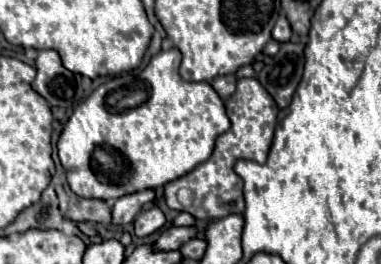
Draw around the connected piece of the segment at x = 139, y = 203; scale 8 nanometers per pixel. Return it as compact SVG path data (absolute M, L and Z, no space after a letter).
M149 189L117 199L113 209L111 209L111 223L113 225L127 225L127 223L131 223L135 219L135 215L143 209L143 205L153 201L153 199L155 199L155 193L149 191Z

